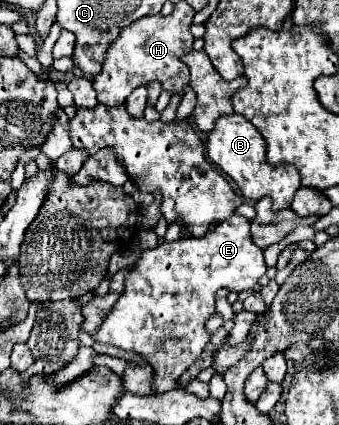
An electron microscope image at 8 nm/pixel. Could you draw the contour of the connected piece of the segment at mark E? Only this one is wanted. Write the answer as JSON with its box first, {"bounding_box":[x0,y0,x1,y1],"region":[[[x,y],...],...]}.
{"bounding_box":[94,215,266,393],"region":[[[232,215],[230,219],[218,223],[216,229],[208,231],[204,237],[184,237],[172,243],[162,243],[138,257],[134,269],[126,277],[124,293],[104,319],[102,329],[94,333],[94,339],[98,343],[112,343],[120,349],[140,353],[156,371],[152,391],[166,393],[176,387],[180,375],[200,357],[204,345],[210,341],[210,333],[204,325],[216,313],[216,291],[220,287],[238,289],[238,293],[252,289],[262,279],[266,269],[262,249],[250,239],[250,223],[240,215]]]}

